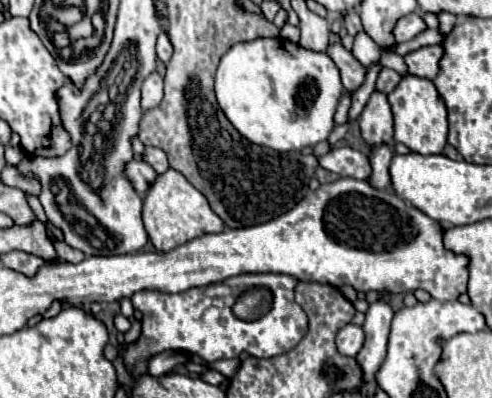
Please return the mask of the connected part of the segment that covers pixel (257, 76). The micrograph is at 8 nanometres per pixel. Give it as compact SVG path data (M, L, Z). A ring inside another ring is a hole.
M257 38L233 44L221 56L215 94L241 136L277 152L291 152L329 138L343 84L337 66L325 52L307 50L285 38Z

